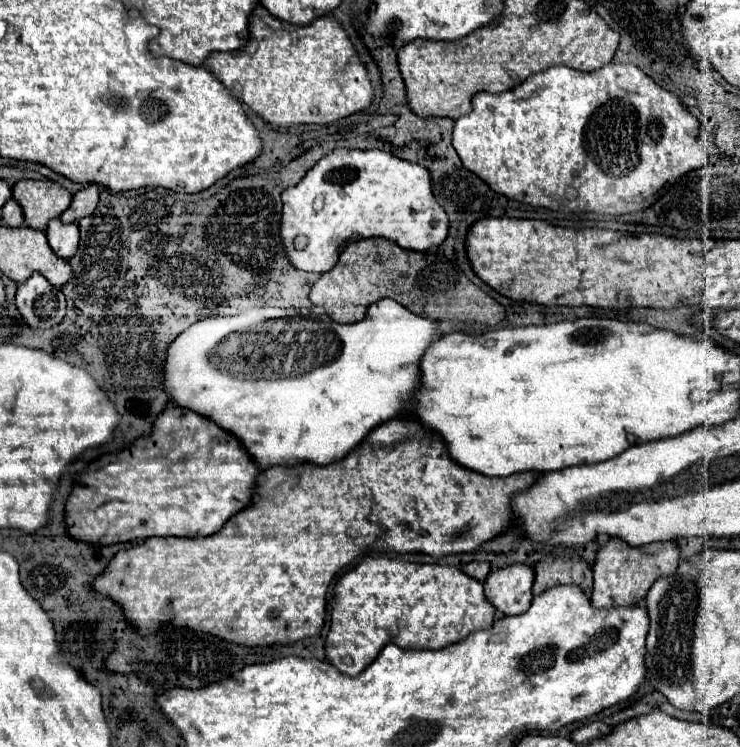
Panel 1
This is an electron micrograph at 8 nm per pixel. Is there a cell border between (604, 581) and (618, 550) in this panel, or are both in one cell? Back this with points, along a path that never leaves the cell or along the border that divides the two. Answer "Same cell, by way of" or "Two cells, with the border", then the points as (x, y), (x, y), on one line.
Same cell, by way of (601, 581), (601, 569)

